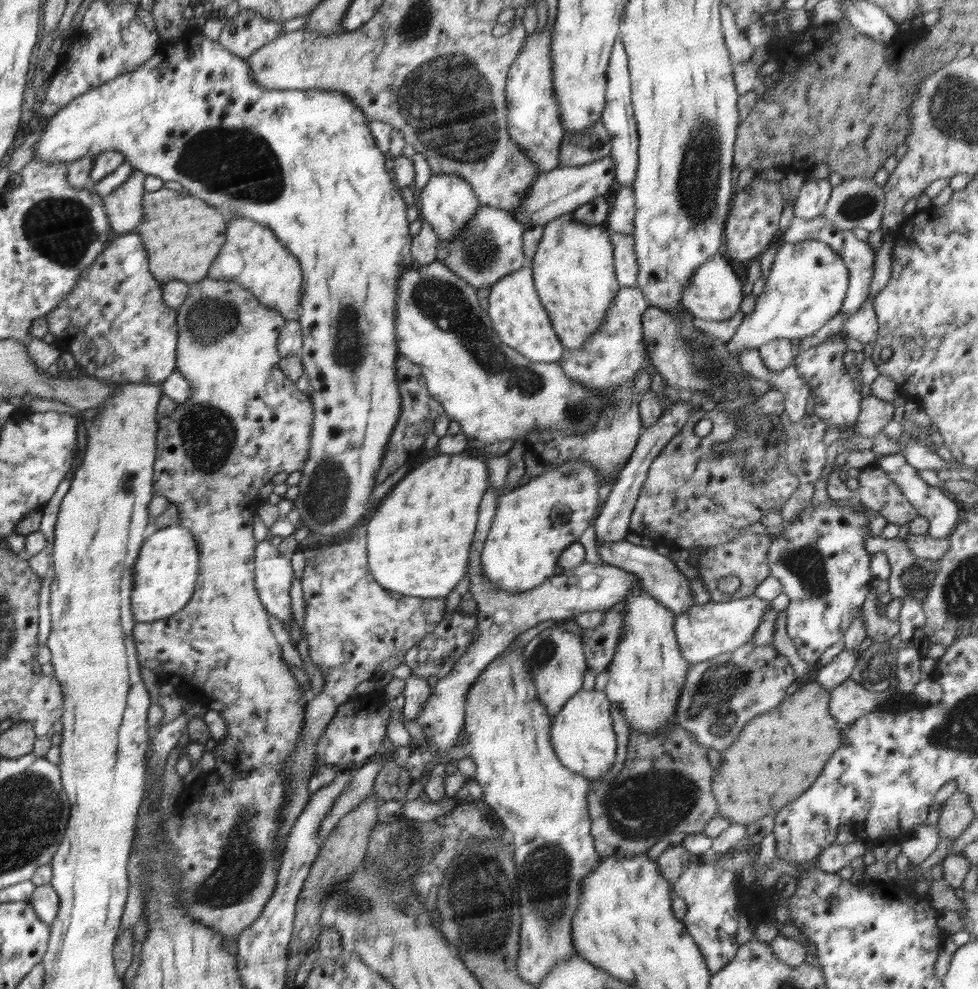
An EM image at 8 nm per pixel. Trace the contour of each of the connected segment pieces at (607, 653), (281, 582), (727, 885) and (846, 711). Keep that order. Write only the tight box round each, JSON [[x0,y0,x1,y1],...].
[[580,609,624,676],[254,538,294,634],[671,858,744,973],[830,678,887,727]]

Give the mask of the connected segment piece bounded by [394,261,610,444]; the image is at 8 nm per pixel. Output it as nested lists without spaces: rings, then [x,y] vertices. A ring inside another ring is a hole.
[[[437,261],[427,266],[414,263],[411,268],[402,269],[398,277],[398,296],[394,305],[396,346],[400,356],[419,365],[428,392],[440,402],[452,420],[460,423],[465,435],[487,444],[506,439],[525,442],[528,431],[534,429],[554,428],[566,431],[568,435],[588,433],[596,425],[606,403],[610,403],[603,399],[605,395],[572,382],[557,362],[528,362],[525,357],[520,358],[520,364],[512,364],[512,348],[504,344],[492,329],[491,318],[480,307],[475,290]]]

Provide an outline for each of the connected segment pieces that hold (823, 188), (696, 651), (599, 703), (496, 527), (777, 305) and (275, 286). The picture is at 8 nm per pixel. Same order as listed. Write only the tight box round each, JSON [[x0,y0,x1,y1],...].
[[794,175,833,220],[674,595,770,665],[550,688,616,779],[480,460,601,594],[726,240,849,357],[206,215,302,321]]

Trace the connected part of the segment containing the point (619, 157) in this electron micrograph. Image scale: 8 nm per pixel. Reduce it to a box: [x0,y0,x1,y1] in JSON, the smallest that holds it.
[601,42,638,185]

